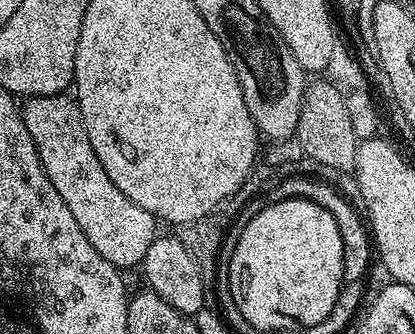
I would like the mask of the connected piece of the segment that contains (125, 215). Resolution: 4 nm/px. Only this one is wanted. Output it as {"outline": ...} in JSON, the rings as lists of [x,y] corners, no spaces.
{"outline":[[[71,94],[34,95],[25,98],[22,103],[22,114],[26,129],[30,129],[30,137],[38,149],[38,157],[44,166],[46,177],[50,177],[50,185],[58,189],[58,197],[66,201],[66,209],[74,213],[74,221],[78,221],[78,229],[86,233],[86,241],[110,261],[110,265],[121,269],[139,268],[146,257],[146,249],[158,238],[158,221],[142,205],[134,205],[110,177],[106,177],[106,169],[102,169],[102,161],[98,161],[98,153],[94,153],[94,145],[90,145],[90,137],[86,137],[86,125],[82,121],[80,107]]]}

